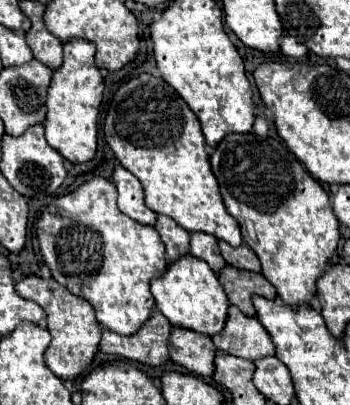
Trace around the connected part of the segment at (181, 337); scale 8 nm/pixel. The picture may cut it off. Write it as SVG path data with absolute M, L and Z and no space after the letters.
M173 327L169 353L171 353L171 361L181 365L185 371L197 377L207 377L207 379L213 377L215 345L211 337Z

